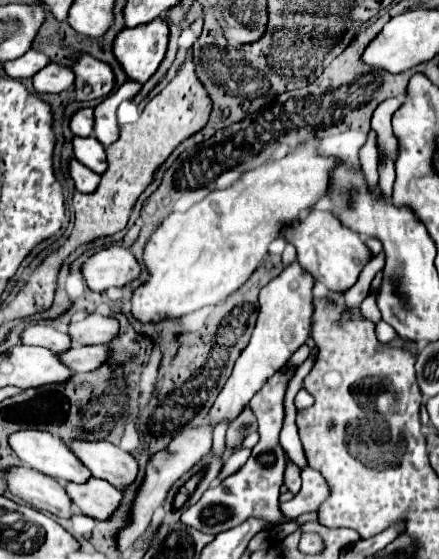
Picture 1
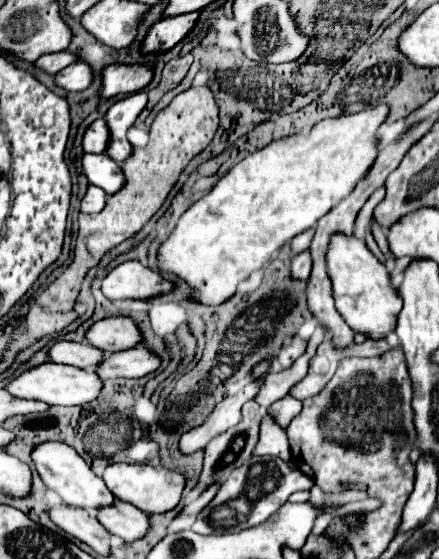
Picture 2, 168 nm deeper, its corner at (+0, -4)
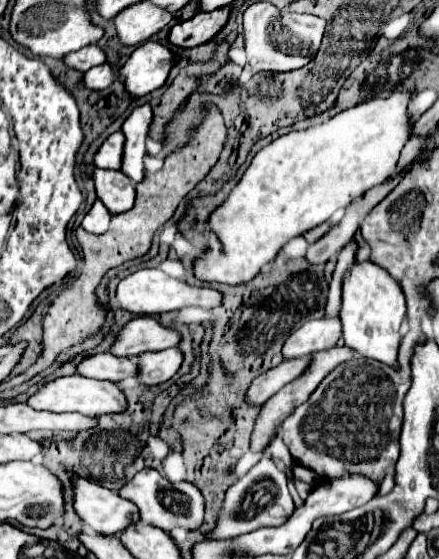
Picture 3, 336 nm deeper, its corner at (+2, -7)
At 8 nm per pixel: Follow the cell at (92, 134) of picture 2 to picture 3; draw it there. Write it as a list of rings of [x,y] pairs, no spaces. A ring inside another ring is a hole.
[[[121,131],[113,133],[97,151],[95,155],[95,165],[99,169],[121,169],[121,159],[123,159],[123,143],[125,135]]]

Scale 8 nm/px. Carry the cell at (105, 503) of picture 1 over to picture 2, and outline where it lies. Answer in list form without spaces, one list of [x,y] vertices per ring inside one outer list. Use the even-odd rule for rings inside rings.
[[[115,500],[109,506],[97,508],[97,520],[115,536],[119,536],[125,542],[135,542],[145,536],[149,528],[149,518],[145,512],[135,508],[129,502]]]

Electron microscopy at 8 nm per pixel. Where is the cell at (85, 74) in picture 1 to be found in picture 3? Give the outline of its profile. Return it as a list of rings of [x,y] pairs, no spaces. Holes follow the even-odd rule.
[[[147,41],[133,51],[129,61],[121,67],[119,75],[123,77],[125,89],[131,95],[143,97],[163,87],[171,67],[177,61],[179,61],[179,55],[173,53],[169,47]]]

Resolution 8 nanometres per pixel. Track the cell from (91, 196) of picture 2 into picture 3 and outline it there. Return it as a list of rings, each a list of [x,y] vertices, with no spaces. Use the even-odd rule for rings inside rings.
[[[97,199],[95,205],[91,207],[91,211],[85,215],[81,227],[89,233],[95,233],[95,235],[101,235],[109,229],[109,221],[111,221],[111,213],[103,207],[103,203]]]

